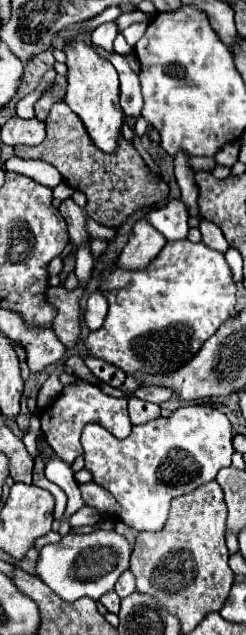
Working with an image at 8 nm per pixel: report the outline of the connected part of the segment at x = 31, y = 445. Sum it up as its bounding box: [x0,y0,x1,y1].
[23,427,39,459]

